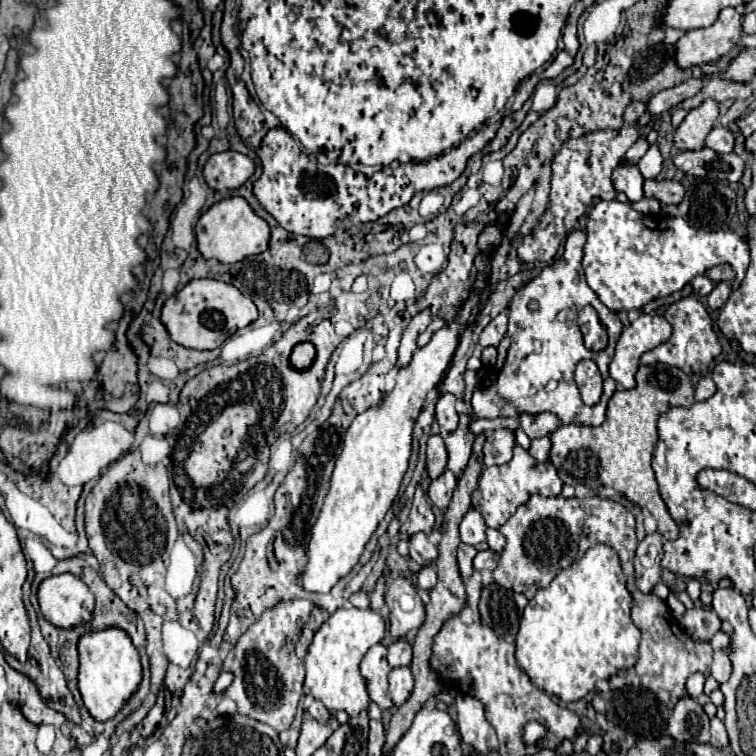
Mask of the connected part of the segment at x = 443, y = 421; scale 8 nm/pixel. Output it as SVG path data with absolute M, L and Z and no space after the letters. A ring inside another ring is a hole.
M452 393L440 395L436 403L436 421L446 431L454 431L454 427L458 427L458 413L454 409L454 403L456 403L456 397Z

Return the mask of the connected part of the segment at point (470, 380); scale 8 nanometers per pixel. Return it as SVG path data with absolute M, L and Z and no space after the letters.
M466 370L464 373L464 381L465 381L465 390L464 390L464 402L467 407L468 414L473 414L473 409L471 406L471 398L474 389L479 385L479 381L476 373L472 370Z

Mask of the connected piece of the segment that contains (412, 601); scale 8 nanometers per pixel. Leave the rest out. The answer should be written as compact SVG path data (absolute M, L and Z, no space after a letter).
M406 577L392 579L384 591L384 599L390 609L390 635L394 639L422 625L424 603Z

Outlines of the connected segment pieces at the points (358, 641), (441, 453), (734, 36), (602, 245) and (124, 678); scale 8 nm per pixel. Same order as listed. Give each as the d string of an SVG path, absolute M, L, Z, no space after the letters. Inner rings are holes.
M342 607L334 611L314 633L314 639L304 657L304 685L308 687L308 693L314 699L322 701L332 713L346 711L348 715L358 715L360 711L366 711L370 697L366 693L366 681L362 679L358 667L366 651L382 641L384 629L386 627L382 615L372 609Z
M432 435L428 439L428 451L426 451L426 471L430 479L436 479L444 473L448 461L448 453L444 447L444 441L440 435Z
M732 7L722 9L716 23L704 29L692 29L676 41L676 59L680 68L701 66L730 53L742 37L742 15Z
M600 201L588 215L588 227L586 227L586 247L584 247L584 273L590 289L598 295L598 299L610 309L610 311L630 311L630 309L642 309L646 303L658 297L666 297L674 291L680 291L688 281L692 281L698 275L704 275L710 267L730 263L736 271L736 277L732 281L732 291L740 287L744 273L750 263L750 251L744 239L740 239L732 231L702 231L690 227L682 217L668 217L660 219L660 215L644 215L632 209L630 203L620 201Z
M108 627L102 631L84 633L78 639L78 653L80 653L78 689L84 699L84 705L96 721L108 721L120 711L120 707L128 701L128 697L138 689L142 681L138 651L124 629Z

